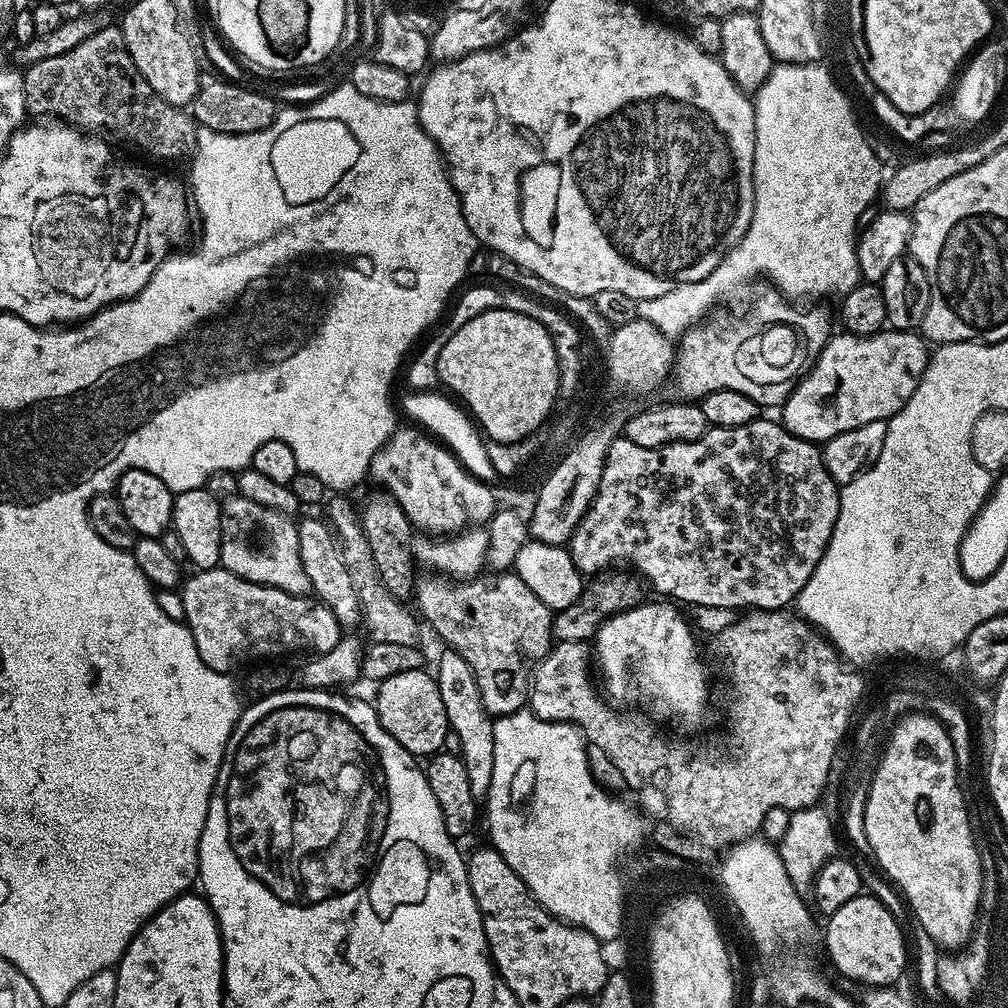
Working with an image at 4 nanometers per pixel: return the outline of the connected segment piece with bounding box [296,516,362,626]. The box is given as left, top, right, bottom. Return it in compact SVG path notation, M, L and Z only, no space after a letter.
M308 516L304 521L296 524L298 530L298 558L302 558L302 566L306 570L306 578L314 593L315 599L324 604L338 618L342 626L348 624L359 625L362 617L358 590L354 590L354 581L346 571L346 562L342 562L342 550L336 540L336 533L328 525L327 519Z

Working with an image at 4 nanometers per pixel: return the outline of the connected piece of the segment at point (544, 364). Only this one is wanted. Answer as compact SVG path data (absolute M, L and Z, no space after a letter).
M503 306L486 310L478 318L470 318L438 354L437 374L439 383L449 388L453 397L464 399L463 407L474 417L488 440L512 444L529 439L544 424L544 419L558 404L557 392L560 384L560 359L556 355L554 342L542 322L515 313Z

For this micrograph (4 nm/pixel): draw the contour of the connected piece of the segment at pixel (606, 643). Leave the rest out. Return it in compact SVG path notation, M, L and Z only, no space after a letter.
M641 602L625 612L609 616L597 628L594 664L600 667L603 691L613 701L645 704L664 720L676 719L696 728L708 708L708 676L696 649L696 636L675 603L648 603Z

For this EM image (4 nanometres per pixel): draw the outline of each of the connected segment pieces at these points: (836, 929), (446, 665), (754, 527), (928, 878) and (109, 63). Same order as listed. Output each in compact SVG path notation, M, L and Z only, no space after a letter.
M861 894L842 910L827 917L828 929L824 932L824 944L832 964L848 980L857 980L860 986L892 986L910 964L910 948L904 945L904 932L892 912L880 900Z
M446 648L438 658L438 668L434 670L438 690L446 707L449 729L458 735L462 745L460 758L469 776L470 792L478 804L488 799L490 782L494 772L494 722L488 711L482 706L481 691L477 679L469 664L456 651Z
M757 418L746 426L734 426L731 430L712 434L716 436L705 434L694 442L667 444L661 448L638 446L623 438L613 440L608 447L608 457L604 459L596 496L588 507L588 513L578 522L570 541L572 560L579 572L596 572L599 568L608 568L619 560L625 560L626 563L633 564L637 568L635 571L664 595L661 597L681 605L697 604L700 608L740 608L739 610L787 609L800 595L806 582L810 582L810 574L814 574L818 562L822 562L822 554L828 549L830 538L834 534L834 522L838 522L840 488L836 480L830 478L824 465L824 453L813 441L790 434L784 429L783 423L776 421L775 424L772 420L764 419Z
M912 710L900 716L887 743L882 748L882 755L872 774L872 785L869 786L868 801L865 802L864 821L862 830L868 839L868 844L872 847L872 852L876 855L876 860L880 863L880 868L904 891L904 896L908 899L908 904L912 907L912 912L916 915L916 920L920 923L919 931L934 940L941 949L957 950L963 949L971 939L973 928L976 927L977 913L980 910L980 895L983 893L983 868L980 865L980 847L976 842L976 836L972 833L972 820L968 817L968 808L964 805L964 792L960 789L960 776L956 766L956 755L950 734L944 728L944 723L936 716L929 716L927 711Z
M97 27L90 38L78 42L74 50L66 50L66 54L58 54L54 58L42 58L42 62L34 62L23 69L24 106L36 118L55 118L63 120L89 134L107 134L117 136L136 148L141 148L148 156L156 160L180 160L191 157L196 150L195 119L184 108L166 102L166 98L158 98L154 90L150 90L150 82L138 74L138 66L134 66L134 58L130 58L130 50L126 50L126 38L123 27Z

